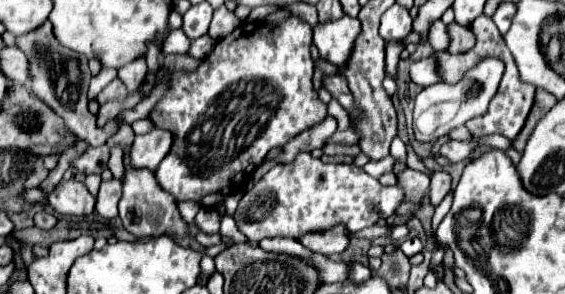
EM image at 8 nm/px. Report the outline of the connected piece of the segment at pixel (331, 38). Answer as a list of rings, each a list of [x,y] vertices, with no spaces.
[[[343,16],[339,20],[319,22],[313,28],[313,44],[317,46],[323,60],[343,68],[359,32],[361,28],[357,18]]]

